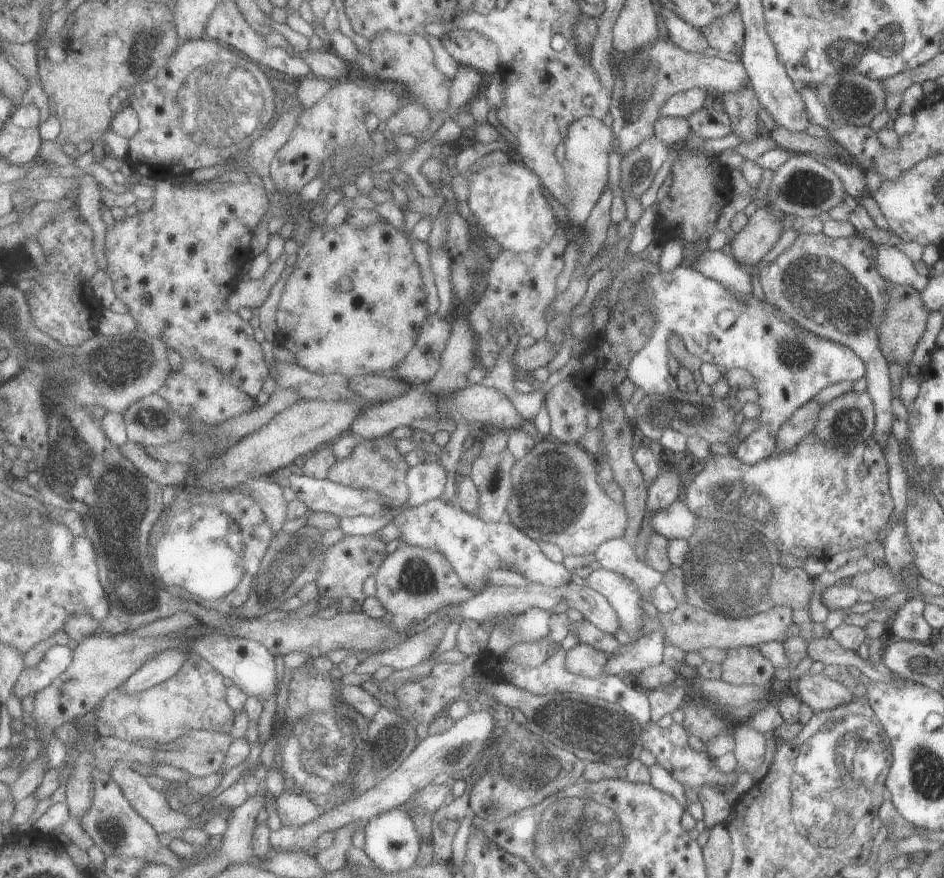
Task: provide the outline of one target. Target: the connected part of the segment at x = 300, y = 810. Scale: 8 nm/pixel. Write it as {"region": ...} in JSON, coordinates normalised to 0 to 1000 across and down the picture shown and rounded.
{"region":[[[299,901],[292,912],[293,925],[301,942],[316,943],[344,924],[343,919],[336,917],[333,909],[322,901]]]}

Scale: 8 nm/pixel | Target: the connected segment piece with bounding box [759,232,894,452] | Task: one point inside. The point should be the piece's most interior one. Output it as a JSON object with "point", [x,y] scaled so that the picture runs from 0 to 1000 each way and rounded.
{"point":[878,325]}

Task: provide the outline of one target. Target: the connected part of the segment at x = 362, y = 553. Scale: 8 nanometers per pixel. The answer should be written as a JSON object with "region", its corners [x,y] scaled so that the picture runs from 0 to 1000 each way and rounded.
{"region":[[[368,607],[353,622],[346,624],[343,640],[335,663],[338,677],[347,682],[359,682],[371,679],[377,689],[381,689],[389,679],[383,673],[386,661],[398,656],[407,637],[411,633],[409,616],[396,609],[369,609]]]}

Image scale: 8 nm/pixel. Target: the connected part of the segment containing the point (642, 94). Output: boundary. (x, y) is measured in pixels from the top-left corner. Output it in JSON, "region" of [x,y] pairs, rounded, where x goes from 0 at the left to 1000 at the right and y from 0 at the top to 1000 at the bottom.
{"region":[[[703,32],[692,49],[677,58],[655,62],[651,67],[656,88],[662,93],[660,113],[650,116],[646,124],[649,132],[647,146],[655,156],[659,181],[662,175],[673,170],[682,158],[693,151],[693,140],[698,132],[698,125],[702,118],[716,106],[735,100],[747,99],[750,104],[757,106],[762,113],[767,107],[787,101],[794,95],[786,69],[776,72],[764,67],[763,64],[749,64],[744,60],[734,60],[725,57],[710,44],[707,34]]]}

